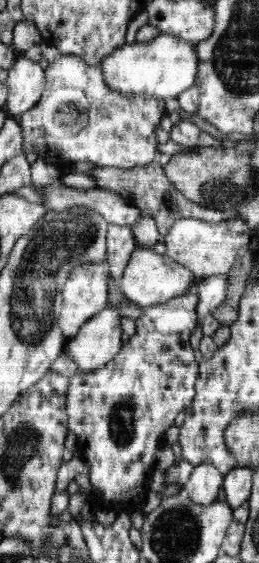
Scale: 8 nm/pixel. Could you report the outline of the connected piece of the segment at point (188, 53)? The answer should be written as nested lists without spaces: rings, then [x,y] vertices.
[[[160,34],[150,42],[117,47],[99,67],[108,89],[124,96],[142,95],[166,101],[170,97],[178,99],[183,90],[195,85],[199,57],[196,56],[196,46],[191,42]]]

